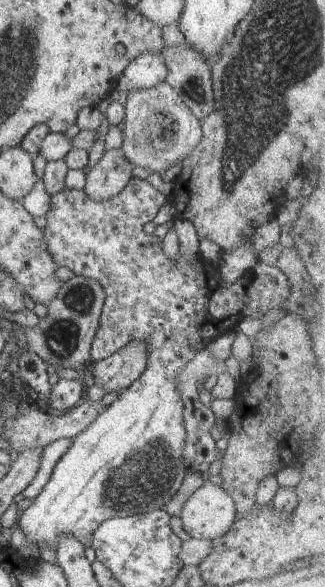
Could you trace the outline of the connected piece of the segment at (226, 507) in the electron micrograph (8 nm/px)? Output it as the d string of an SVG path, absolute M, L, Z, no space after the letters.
M206 479L184 503L180 518L190 537L214 542L230 530L236 514L230 494Z

